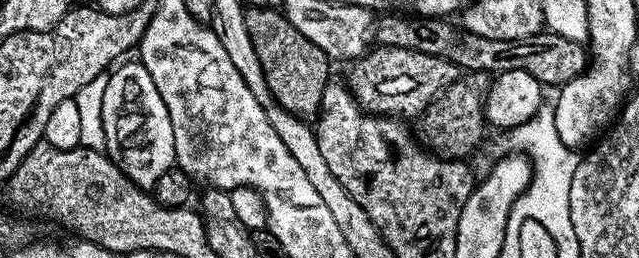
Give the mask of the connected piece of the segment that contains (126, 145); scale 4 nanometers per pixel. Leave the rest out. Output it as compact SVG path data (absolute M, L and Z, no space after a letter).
M128 60L117 64L109 72L109 82L103 94L101 121L105 131L104 149L135 185L151 190L158 175L173 168L176 159L174 127L170 127L170 111L166 111L166 103L162 103L162 95L158 95L158 87L154 87L150 71L146 71L139 60Z

